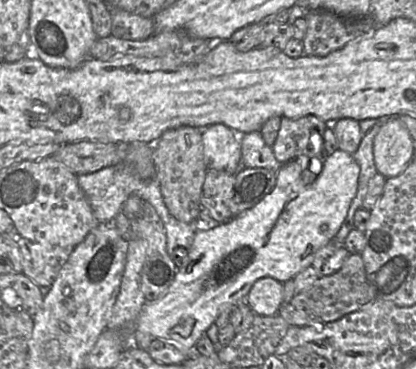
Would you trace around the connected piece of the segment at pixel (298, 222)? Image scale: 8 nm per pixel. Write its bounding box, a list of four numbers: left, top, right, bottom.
[136,149,360,351]

